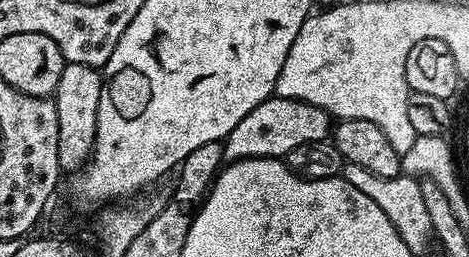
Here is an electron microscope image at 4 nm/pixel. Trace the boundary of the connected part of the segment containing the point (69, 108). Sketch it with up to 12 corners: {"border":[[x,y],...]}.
{"border":[[67,62],[52,95],[59,171],[77,172],[96,144],[101,69]]}

